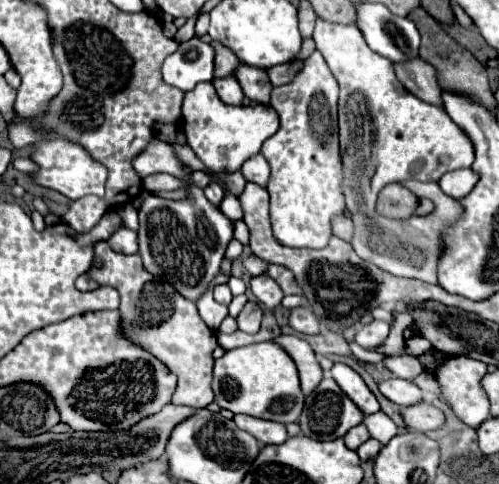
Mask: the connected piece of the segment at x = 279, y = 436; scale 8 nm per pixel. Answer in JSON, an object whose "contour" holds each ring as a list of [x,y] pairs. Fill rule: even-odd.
{"contour":[[[235,415],[235,425],[247,433],[251,433],[257,441],[267,443],[267,445],[281,445],[287,439],[285,425],[273,423],[273,421],[263,421],[257,417],[249,415]]]}

